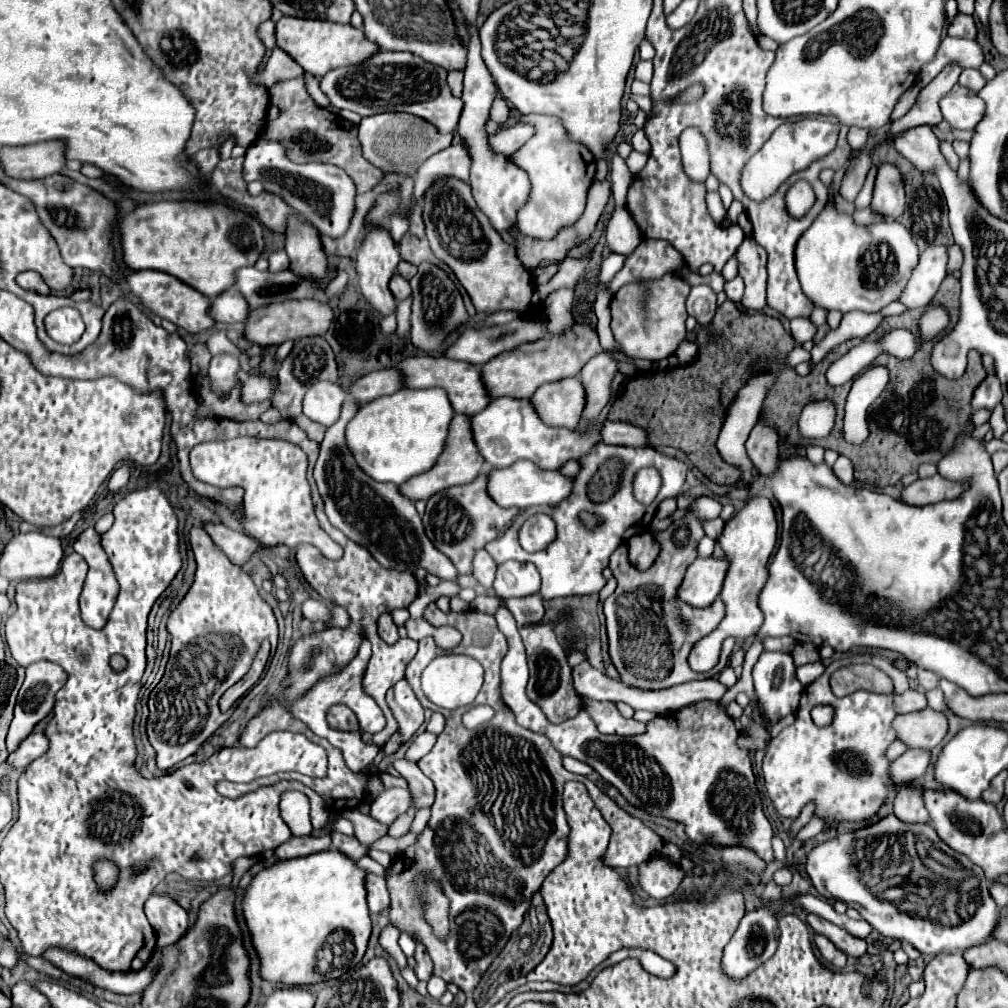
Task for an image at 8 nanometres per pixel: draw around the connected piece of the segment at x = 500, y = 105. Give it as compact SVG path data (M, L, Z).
M498 98L498 102L494 102L494 106L492 106L492 112L490 112L490 118L492 120L496 120L496 122L506 122L510 116L510 106L508 106L508 102L506 100L502 100L502 98Z

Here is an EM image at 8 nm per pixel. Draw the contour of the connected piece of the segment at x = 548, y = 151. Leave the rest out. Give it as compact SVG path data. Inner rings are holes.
M539 114L536 136L528 140L516 154L510 158L528 172L532 182L532 194L528 204L518 212L518 230L526 236L540 238L540 240L552 240L562 228L576 224L576 220L582 216L586 206L586 192L594 180L596 164L592 152L570 140L566 136L566 130L562 122L556 116ZM548 142L552 142L548 146Z

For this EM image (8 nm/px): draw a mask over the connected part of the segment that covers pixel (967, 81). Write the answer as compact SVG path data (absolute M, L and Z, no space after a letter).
M968 68L968 70L964 70L962 76L960 76L960 84L962 84L962 86L968 86L968 88L974 90L974 92L978 92L978 90L986 84L986 78L980 74L980 70Z

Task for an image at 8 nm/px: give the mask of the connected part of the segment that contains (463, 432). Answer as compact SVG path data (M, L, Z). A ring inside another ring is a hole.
M456 414L450 422L450 446L446 446L446 454L442 454L442 458L438 458L438 462L426 474L418 474L418 478L412 478L410 482L406 482L406 486L400 486L400 490L412 502L428 500L432 494L436 494L436 490L444 490L446 486L454 486L454 484L460 486L460 484L472 482L482 470L484 470L484 458L478 452L474 442L470 416Z

